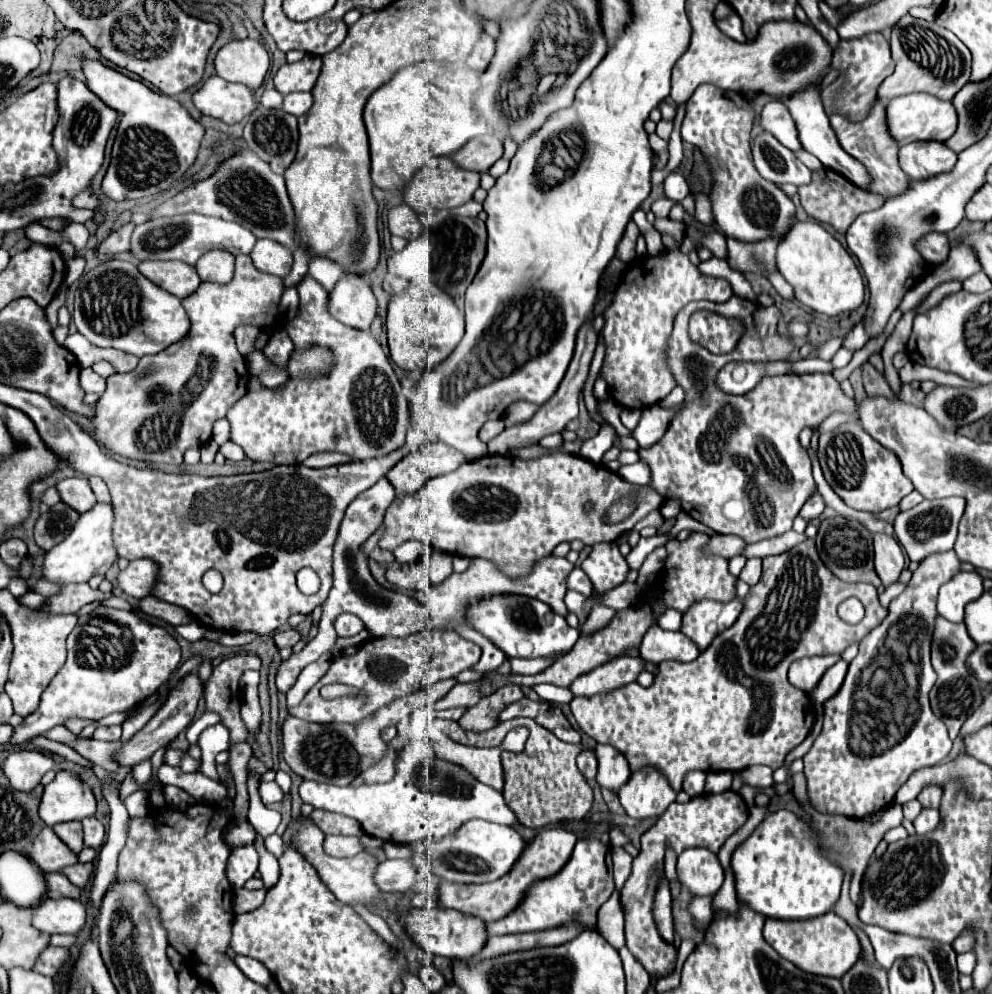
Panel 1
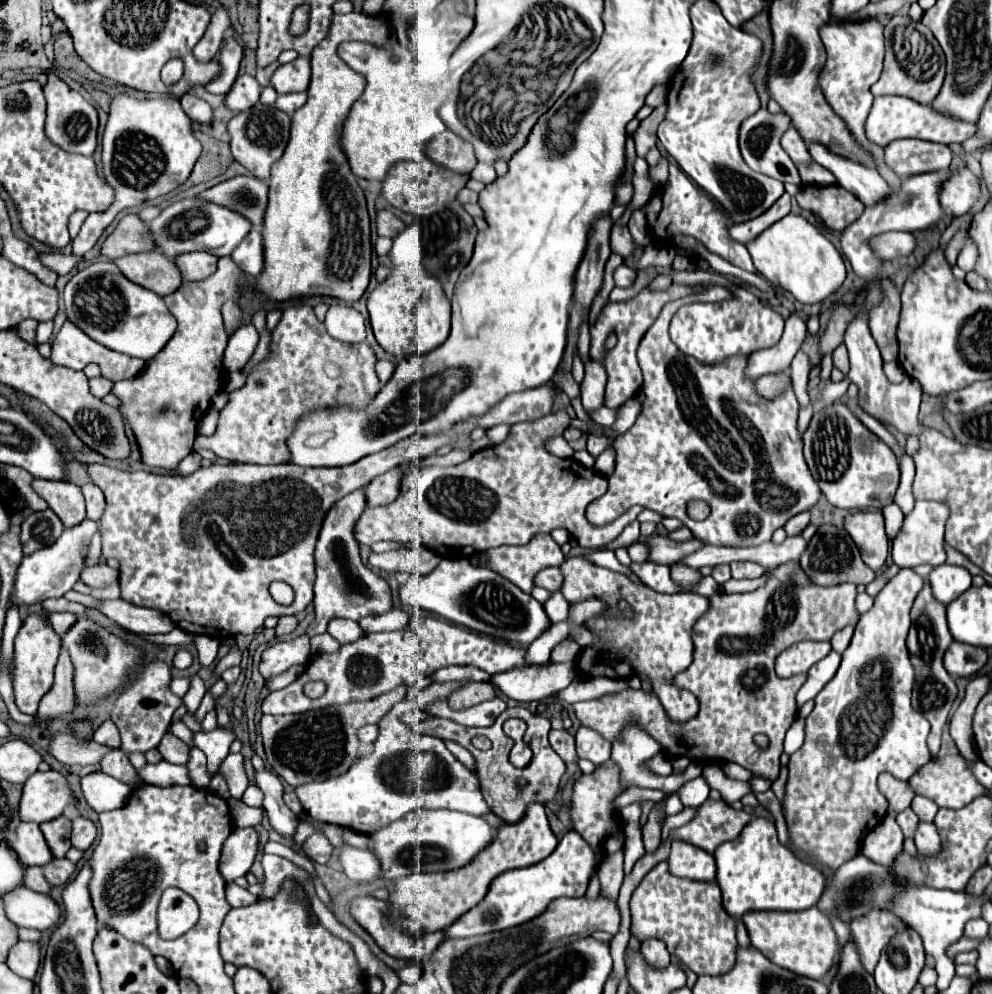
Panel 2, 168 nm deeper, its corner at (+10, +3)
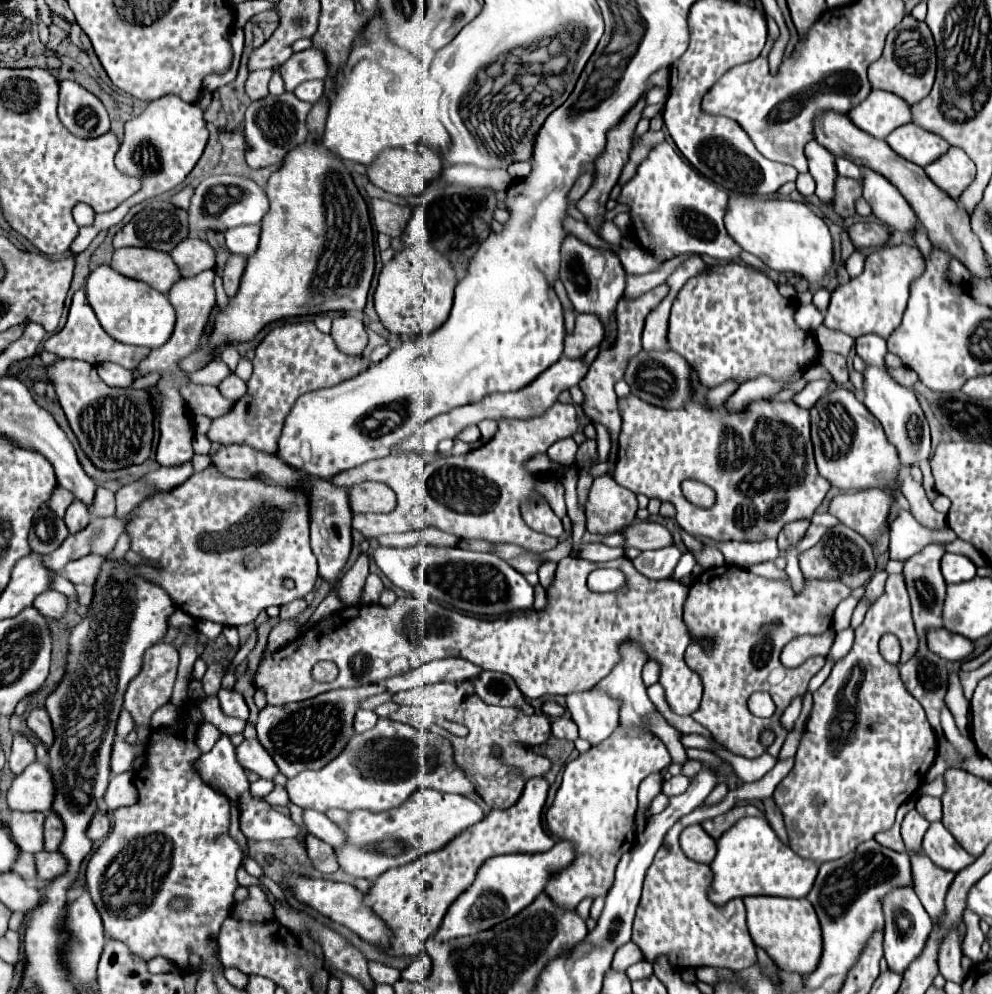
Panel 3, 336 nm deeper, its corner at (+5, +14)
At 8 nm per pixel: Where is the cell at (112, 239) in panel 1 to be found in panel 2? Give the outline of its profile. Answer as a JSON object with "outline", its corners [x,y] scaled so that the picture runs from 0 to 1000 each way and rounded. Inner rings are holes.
{"outline":[[[127,215],[117,231],[103,243],[103,258],[117,262],[133,254],[147,254],[153,252],[153,235],[149,233],[147,225],[139,221],[137,215]]]}

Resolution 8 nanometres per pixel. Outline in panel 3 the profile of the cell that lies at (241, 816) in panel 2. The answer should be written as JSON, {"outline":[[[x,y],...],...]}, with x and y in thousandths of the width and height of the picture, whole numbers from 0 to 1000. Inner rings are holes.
{"outline":[[[279,790],[279,792],[267,802],[267,806],[269,806],[271,810],[275,810],[275,812],[289,812],[291,802],[289,802],[289,796],[287,796],[283,790]]]}

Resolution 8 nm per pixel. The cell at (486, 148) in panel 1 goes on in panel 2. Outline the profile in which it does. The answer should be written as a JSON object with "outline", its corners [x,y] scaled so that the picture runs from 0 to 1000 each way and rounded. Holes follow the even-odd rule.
{"outline":[[[450,131],[442,135],[435,143],[431,143],[429,155],[435,163],[454,169],[458,173],[470,173],[470,175],[474,175],[482,163],[478,147],[472,141],[466,141],[456,131]]]}

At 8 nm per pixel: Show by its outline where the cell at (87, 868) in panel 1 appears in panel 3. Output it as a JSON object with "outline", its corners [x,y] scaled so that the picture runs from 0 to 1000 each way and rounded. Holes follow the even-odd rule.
{"outline":[[[39,856],[35,860],[35,872],[37,872],[37,882],[39,884],[51,886],[51,884],[59,882],[59,878],[66,878],[68,866],[66,866],[66,862],[59,856],[55,856],[55,858]]]}

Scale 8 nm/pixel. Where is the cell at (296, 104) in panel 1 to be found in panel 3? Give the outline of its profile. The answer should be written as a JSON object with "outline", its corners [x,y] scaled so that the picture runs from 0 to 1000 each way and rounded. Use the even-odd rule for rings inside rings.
{"outline":[[[307,81],[295,94],[299,100],[305,100],[309,104],[318,104],[326,96],[326,81]]]}

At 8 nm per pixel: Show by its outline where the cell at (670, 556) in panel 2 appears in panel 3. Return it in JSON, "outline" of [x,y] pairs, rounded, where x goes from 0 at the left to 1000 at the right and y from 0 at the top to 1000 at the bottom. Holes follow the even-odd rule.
{"outline":[[[656,524],[638,526],[632,532],[628,532],[626,538],[630,540],[628,552],[640,550],[644,554],[652,554],[652,552],[666,552],[678,546],[676,536],[668,528],[656,526]]]}

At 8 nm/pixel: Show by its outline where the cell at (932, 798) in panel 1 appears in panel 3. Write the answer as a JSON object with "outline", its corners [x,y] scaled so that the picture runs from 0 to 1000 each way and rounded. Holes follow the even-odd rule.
{"outline":[[[926,802],[924,804],[924,816],[936,826],[949,826],[949,804],[945,802]]]}

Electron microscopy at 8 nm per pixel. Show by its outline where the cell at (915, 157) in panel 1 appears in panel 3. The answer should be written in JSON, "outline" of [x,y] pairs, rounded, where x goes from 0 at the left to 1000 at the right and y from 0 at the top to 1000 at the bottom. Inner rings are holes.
{"outline":[[[922,124],[904,128],[892,142],[904,156],[926,168],[936,166],[959,148],[951,138],[945,138],[943,134],[936,134]]]}

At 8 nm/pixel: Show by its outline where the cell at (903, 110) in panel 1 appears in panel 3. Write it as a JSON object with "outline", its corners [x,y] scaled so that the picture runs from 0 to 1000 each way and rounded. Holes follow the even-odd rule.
{"outline":[[[878,92],[876,98],[854,114],[858,124],[868,132],[892,140],[900,130],[918,122],[916,106],[894,92]]]}

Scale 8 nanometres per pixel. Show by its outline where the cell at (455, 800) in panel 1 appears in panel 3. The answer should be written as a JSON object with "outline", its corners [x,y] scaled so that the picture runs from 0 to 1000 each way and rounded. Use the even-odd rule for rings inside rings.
{"outline":[[[382,721],[378,733],[354,741],[350,754],[332,766],[322,776],[305,776],[291,784],[287,794],[291,804],[305,814],[374,814],[376,818],[402,812],[416,796],[432,792],[447,798],[477,798],[475,786],[457,766],[457,752],[451,743],[439,739],[439,747],[432,745],[430,737],[422,737],[414,729],[406,729],[388,721]]]}

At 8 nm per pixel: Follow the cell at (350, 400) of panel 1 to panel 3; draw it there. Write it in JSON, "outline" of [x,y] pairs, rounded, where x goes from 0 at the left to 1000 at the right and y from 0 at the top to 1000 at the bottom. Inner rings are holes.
{"outline":[[[314,323],[279,325],[257,351],[255,377],[249,383],[249,397],[237,405],[231,418],[213,426],[209,442],[221,448],[249,446],[257,452],[277,458],[285,424],[303,397],[326,389],[336,389],[362,377],[370,369],[372,363],[368,359],[346,357],[338,349],[334,337],[324,335]]]}

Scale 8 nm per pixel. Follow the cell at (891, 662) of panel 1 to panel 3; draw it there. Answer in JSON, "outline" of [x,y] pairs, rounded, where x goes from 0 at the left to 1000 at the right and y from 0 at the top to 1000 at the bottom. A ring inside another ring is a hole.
{"outline":[[[896,578],[894,580],[894,589],[892,589],[892,597],[880,607],[880,611],[874,615],[872,619],[872,625],[862,633],[862,647],[860,647],[860,653],[842,667],[838,679],[834,681],[834,685],[820,697],[820,715],[816,719],[816,725],[811,729],[811,737],[809,737],[809,743],[807,743],[807,749],[803,754],[803,762],[801,762],[801,772],[799,776],[781,792],[779,796],[779,804],[783,808],[783,812],[787,814],[789,818],[789,826],[791,826],[791,834],[793,834],[793,840],[795,840],[795,850],[797,854],[807,860],[807,862],[814,862],[814,864],[820,864],[824,868],[832,868],[832,866],[842,866],[842,864],[848,864],[852,862],[854,858],[862,856],[862,852],[874,844],[880,844],[882,838],[886,836],[894,836],[898,834],[900,826],[902,826],[902,818],[906,814],[908,808],[912,808],[932,786],[932,780],[936,776],[936,772],[941,770],[943,762],[945,762],[945,743],[943,743],[943,737],[930,717],[930,711],[926,709],[926,705],[912,693],[908,681],[906,681],[906,675],[902,669],[896,669],[892,663],[888,663],[888,657],[886,657],[886,643],[892,639],[892,637],[900,637],[906,647],[908,647],[908,667],[914,667],[926,653],[926,641],[922,637],[922,631],[920,631],[920,623],[918,623],[918,609],[916,609],[916,599],[914,599],[914,593],[912,593],[912,585],[910,585],[910,578]]]}

